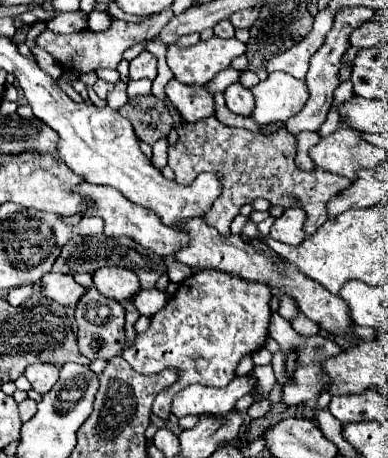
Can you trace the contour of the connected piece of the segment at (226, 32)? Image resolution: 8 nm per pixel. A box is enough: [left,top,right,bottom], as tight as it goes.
[214,19,234,39]

